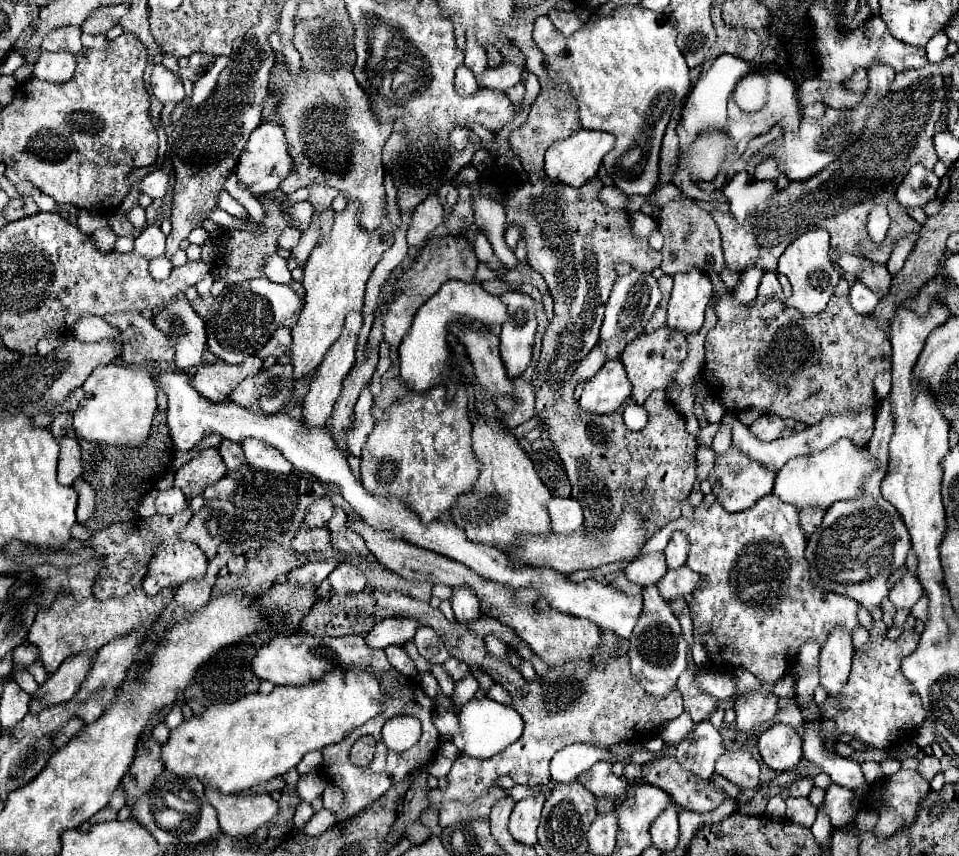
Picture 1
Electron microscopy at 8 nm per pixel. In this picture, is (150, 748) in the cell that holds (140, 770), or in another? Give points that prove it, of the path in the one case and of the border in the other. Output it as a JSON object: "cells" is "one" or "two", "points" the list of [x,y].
{"cells":"one","points":[[145,759]]}

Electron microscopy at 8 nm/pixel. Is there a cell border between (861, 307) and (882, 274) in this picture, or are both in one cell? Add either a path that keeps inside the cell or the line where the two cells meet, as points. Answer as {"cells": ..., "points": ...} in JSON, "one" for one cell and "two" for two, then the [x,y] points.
{"cells":"two","points":[[857,279],[861,280],[868,288],[870,288],[870,290],[873,290],[876,294],[879,294],[879,297],[881,297]]}

